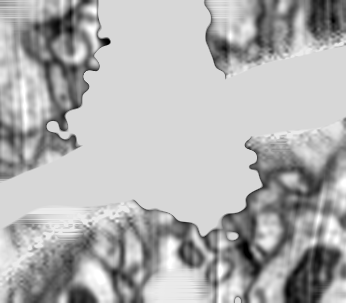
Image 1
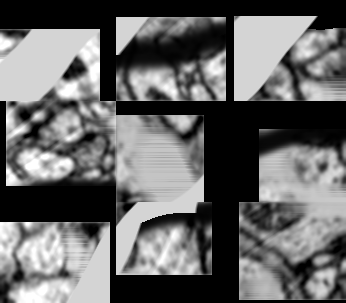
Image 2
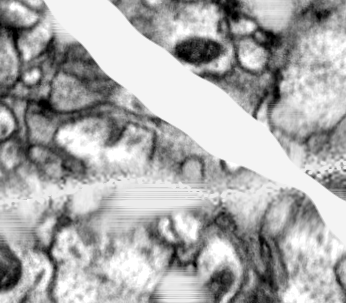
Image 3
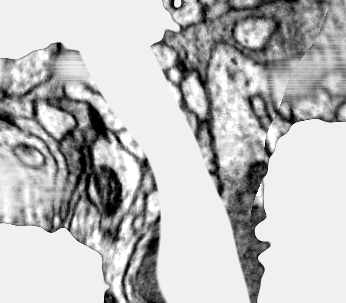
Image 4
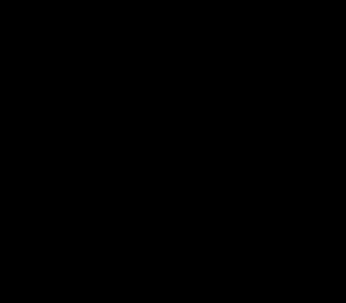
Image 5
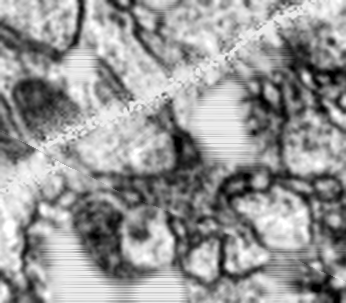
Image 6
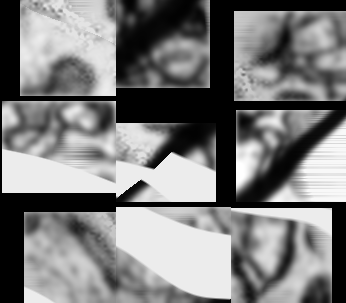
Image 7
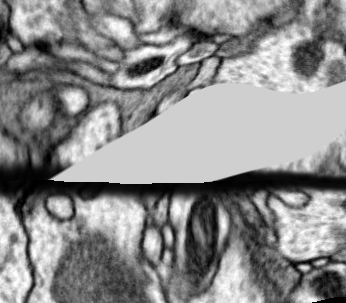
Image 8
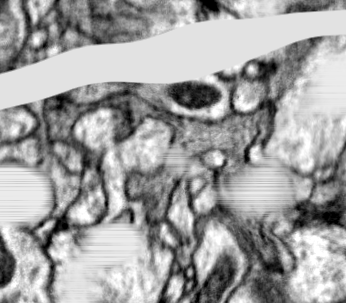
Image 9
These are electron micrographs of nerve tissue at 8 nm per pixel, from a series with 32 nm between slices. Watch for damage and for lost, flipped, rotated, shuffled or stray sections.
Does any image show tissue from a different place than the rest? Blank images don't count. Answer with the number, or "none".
6

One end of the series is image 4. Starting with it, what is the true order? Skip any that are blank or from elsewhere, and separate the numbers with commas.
4, 8, 1, 7, 9, 3, 2

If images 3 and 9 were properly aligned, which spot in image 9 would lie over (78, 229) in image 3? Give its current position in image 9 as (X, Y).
(75, 236)

